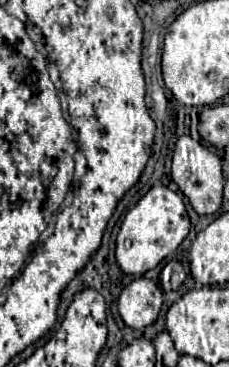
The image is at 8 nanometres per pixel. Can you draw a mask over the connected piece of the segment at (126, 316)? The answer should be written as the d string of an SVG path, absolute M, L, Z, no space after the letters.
M140 277L124 287L118 299L118 311L128 327L144 329L158 319L162 309L162 291L154 281Z

